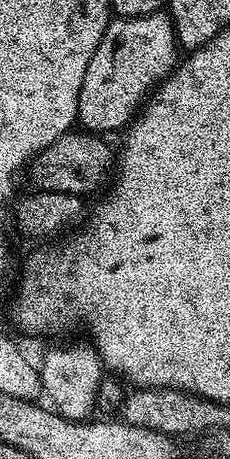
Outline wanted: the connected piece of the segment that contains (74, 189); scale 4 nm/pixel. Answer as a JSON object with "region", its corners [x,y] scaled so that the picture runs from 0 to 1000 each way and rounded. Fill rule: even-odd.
{"region":[[[313,281],[265,298],[248,298],[230,316],[170,331],[126,357],[135,390],[157,399],[148,405],[191,416],[243,416],[357,429],[387,429],[409,416],[443,418],[470,405],[509,364],[504,331],[496,338],[478,316],[448,303],[461,301],[357,281]]]}

